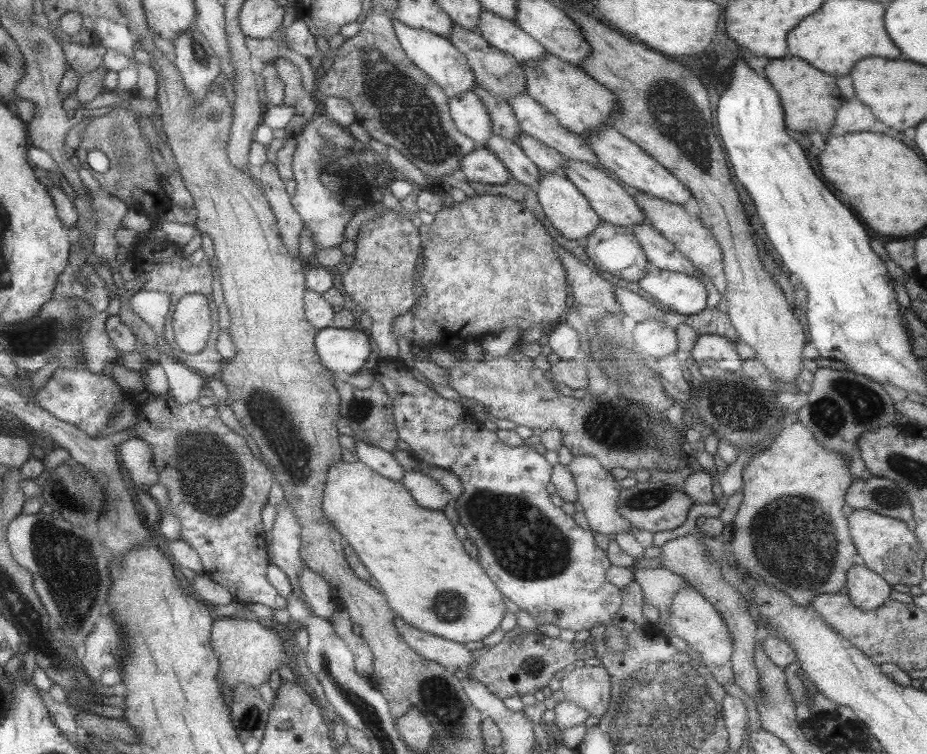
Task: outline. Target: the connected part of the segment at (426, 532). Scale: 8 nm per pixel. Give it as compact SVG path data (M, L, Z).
M339 460L326 470L321 509L325 519L341 534L369 575L377 581L389 608L409 626L460 644L481 641L499 627L506 610L501 592L481 566L467 556L443 512L417 506L401 481L389 480L359 460Z

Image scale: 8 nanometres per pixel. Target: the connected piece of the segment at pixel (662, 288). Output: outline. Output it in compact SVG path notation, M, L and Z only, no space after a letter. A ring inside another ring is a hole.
M650 265L638 285L655 299L659 307L680 315L697 314L706 307L705 285L699 278L682 272Z

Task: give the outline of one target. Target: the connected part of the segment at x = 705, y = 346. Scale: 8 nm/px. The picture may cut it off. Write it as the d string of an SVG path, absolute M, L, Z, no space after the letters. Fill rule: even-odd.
M700 334L690 349L691 358L698 366L709 366L715 371L739 372L741 358L734 349L734 341L716 334Z

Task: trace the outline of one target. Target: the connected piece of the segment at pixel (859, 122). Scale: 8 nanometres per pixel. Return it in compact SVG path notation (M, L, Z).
M847 100L835 113L835 126L830 134L841 136L845 132L863 132L873 126L875 118L867 106L863 106L859 100Z

